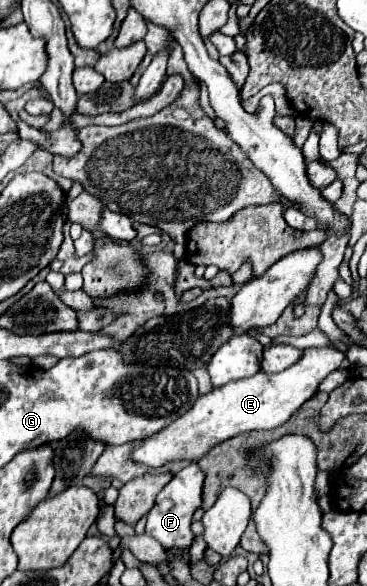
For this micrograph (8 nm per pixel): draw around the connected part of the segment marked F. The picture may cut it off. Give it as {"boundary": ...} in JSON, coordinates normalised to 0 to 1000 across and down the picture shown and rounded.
{"boundary":[[[520,790],[504,799],[493,800],[455,828],[450,834],[439,834],[439,841],[428,845],[428,855],[417,862],[417,869],[401,879],[401,899],[395,910],[422,916],[444,937],[510,937],[520,933],[531,913],[520,906],[520,886],[526,875],[548,865],[548,834],[553,834],[553,804]]]}

